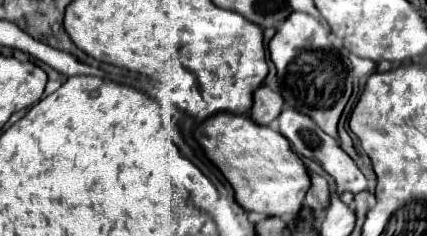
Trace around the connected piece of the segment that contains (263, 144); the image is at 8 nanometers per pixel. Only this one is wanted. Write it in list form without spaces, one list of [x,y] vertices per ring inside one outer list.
[[[222,113],[206,119],[194,131],[194,137],[206,151],[208,159],[234,187],[234,195],[240,207],[250,213],[282,219],[290,219],[302,209],[304,195],[310,189],[308,167],[292,149],[290,141],[278,131],[258,125],[246,115]]]

